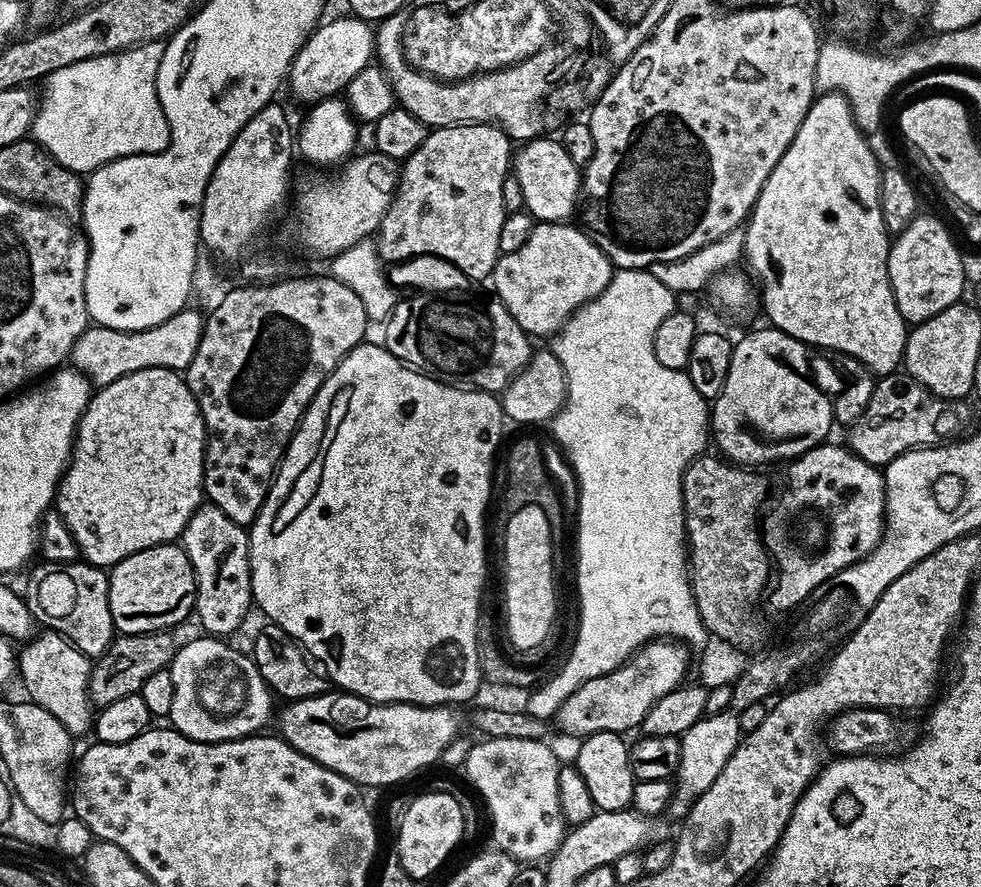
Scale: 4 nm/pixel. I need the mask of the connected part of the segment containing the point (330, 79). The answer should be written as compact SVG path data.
M343 15L337 20L325 19L292 59L288 80L292 84L293 94L304 106L311 106L343 93L354 74L373 63L376 51L373 25L367 20L359 20L357 16Z

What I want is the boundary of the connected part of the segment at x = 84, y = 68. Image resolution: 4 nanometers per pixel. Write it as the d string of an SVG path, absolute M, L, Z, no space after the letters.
M153 42L150 44L142 44L138 48L130 48L127 52L112 52L108 56L99 56L98 58L90 58L82 62L74 62L70 66L66 66L57 72L51 72L43 81L44 97L41 95L38 100L36 109L36 118L32 121L30 129L31 135L34 137L37 145L48 155L53 156L59 164L69 168L71 172L77 174L91 174L96 169L108 164L112 160L117 160L123 156L137 156L138 154L154 154L168 148L169 142L172 141L172 131L168 125L166 114L160 105L160 99L156 93L156 79L158 78L158 66L162 62L162 54L164 53L164 44Z

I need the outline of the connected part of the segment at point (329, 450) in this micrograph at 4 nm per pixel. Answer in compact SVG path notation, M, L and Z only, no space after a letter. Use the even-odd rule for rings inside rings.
M362 342L362 343L361 343L361 344L360 344L360 345L358 345L358 347L357 347L357 348L355 348L355 349L354 349L354 350L350 350L350 354L346 354L346 358L342 358L342 362L338 362L338 366L337 366L337 367L336 367L336 368L335 368L335 370L333 370L333 371L332 371L332 373L330 373L330 375L329 375L329 376L328 376L328 377L327 377L327 378L326 378L326 382L325 382L325 383L324 383L324 385L322 385L322 387L320 387L320 389L319 389L319 390L318 390L318 394L317 394L317 395L316 395L316 396L315 396L315 397L314 397L314 399L313 399L313 400L312 400L312 401L311 401L311 402L310 402L310 406L309 406L309 407L308 407L308 409L307 409L307 410L305 410L305 412L304 412L304 416L303 416L303 417L302 417L302 419L300 419L300 425L298 425L298 427L297 427L297 428L296 428L296 432L295 432L295 433L294 433L294 435L293 435L293 436L292 436L292 440L291 440L291 441L290 441L290 442L289 442L289 443L288 443L288 448L287 448L287 450L286 450L286 451L284 451L284 458L283 458L283 460L281 460L281 461L280 461L280 467L279 467L279 468L277 468L277 469L276 469L276 474L275 474L275 476L273 476L273 477L272 477L272 479L271 479L271 481L270 481L270 487L269 487L269 490L268 490L268 497L266 497L266 499L264 499L264 504L263 504L263 505L262 505L262 506L261 506L261 507L260 507L260 512L259 512L259 514L257 514L257 515L256 515L256 521L254 521L254 522L253 522L253 524L251 524L251 526L250 526L250 527L249 527L249 528L248 528L248 538L249 538L249 570L251 570L251 572L252 572L252 599L253 599L253 601L254 601L254 604L255 604L255 607L256 607L256 608L257 608L257 609L258 609L258 608L259 608L259 607L260 607L260 608L261 608L261 610L262 610L262 611L264 611L264 612L265 612L265 614L266 614L266 615L268 615L268 617L267 617L267 619L268 619L268 620L269 620L269 621L272 621L272 622L274 622L274 623L276 623L276 624L277 624L277 625L278 625L278 626L279 626L279 627L280 627L280 629L282 629L282 631L283 631L283 632L284 632L284 634L285 634L285 636L287 636L287 637L288 637L288 639L289 639L289 640L291 640L291 641L293 641L293 642L295 642L295 643L297 643L297 644L299 644L299 645L300 645L300 647L301 647L301 648L303 648L303 649L304 649L304 651L305 651L305 653L307 653L307 655L308 655L308 656L309 656L309 657L311 657L311 659L312 659L312 660L313 660L313 661L316 661L316 662L318 662L318 664L319 664L319 660L320 660L320 664L321 664L321 665L320 665L320 664L319 664L319 667L320 667L320 668L321 668L321 669L322 669L322 672L323 672L323 675L324 675L324 676L325 676L325 677L327 677L327 679L328 679L328 680L329 680L329 681L331 681L331 683L332 683L332 680L333 680L333 682L334 682L334 683L336 683L336 684L333 684L333 685L335 685L335 687L336 687L336 688L337 688L337 689L339 689L339 691L342 691L342 692L353 692L353 694L354 694L354 695L356 695L356 696L360 696L360 697L361 697L361 698L362 698L362 699L363 699L363 700L370 700L370 701L372 701L372 703L374 703L374 704L418 704L418 705L421 705L421 706L460 706L460 703L462 703L462 702L463 702L463 700L468 700L468 699L470 699L470 698L471 698L471 696L472 696L472 695L474 695L474 694L475 694L475 692L476 692L476 691L478 691L478 690L479 690L479 688L480 688L480 684L481 684L481 685L482 685L482 673L481 673L481 670L480 670L480 646L479 646L479 643L478 643L478 635L477 635L477 636L476 636L476 631L478 631L478 630L479 630L479 628L480 628L480 591L482 591L482 590L483 590L483 588L484 588L484 575L486 575L486 574L487 574L487 572L488 572L488 552L487 552L487 550L486 550L486 549L484 549L484 511L486 511L486 510L487 510L487 508L488 508L488 499L490 499L490 498L491 498L491 496L492 496L492 459L494 459L494 458L495 458L495 456L496 456L496 447L498 447L498 446L499 446L499 444L500 444L500 435L502 435L502 434L503 434L503 432L504 432L504 424L505 424L505 425L506 425L506 417L505 417L505 415L504 415L504 410L503 410L503 407L502 407L502 404L501 404L501 401L500 401L500 400L499 400L499 399L497 399L497 397L496 397L496 396L495 396L495 395L493 395L493 393L491 393L491 392L482 392L482 391L479 391L479 390L477 390L477 389L475 389L475 388L469 388L469 387L467 387L467 386L457 386L457 385L456 385L456 384L455 384L455 383L452 383L452 382L445 382L445 381L443 381L443 380L441 380L441 379L439 379L439 378L437 378L437 377L434 377L434 376L430 376L430 375L427 375L427 374L425 374L425 373L423 373L423 372L421 372L421 371L419 371L419 370L417 370L417 369L415 369L415 368L409 368L409 367L408 367L408 365L406 365L406 364L403 364L403 362L402 362L402 361L400 361L400 360L399 360L399 359L398 359L398 358L394 358L394 354L390 354L390 353L389 353L389 352L388 352L388 349L387 349L387 348L385 348L385 347L383 347L383 346L381 346L381 345L380 345L380 344L379 344L379 343L376 343L376 344L377 344L377 345L376 345L376 344L368 344L368 343L369 343L369 342Z

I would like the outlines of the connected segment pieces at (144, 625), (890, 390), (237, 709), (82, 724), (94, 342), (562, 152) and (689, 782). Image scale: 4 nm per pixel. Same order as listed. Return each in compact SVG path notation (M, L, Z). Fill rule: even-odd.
M169 542L166 544L159 544L158 546L150 546L146 550L138 550L138 554L130 554L126 558L122 558L122 562L112 565L110 571L107 573L109 580L109 606L110 614L113 616L113 626L117 633L123 635L146 635L148 633L163 632L165 630L175 629L175 624L180 624L187 618L188 612L195 609L196 606L196 574L194 566L191 565L191 560L187 556L187 551L179 543Z
M884 374L876 380L874 394L862 418L847 429L847 447L867 464L883 466L911 448L935 448L961 435L964 412L959 403L934 396L930 390L907 374Z
M201 635L201 640L192 640L189 644L181 643L170 665L174 678L174 703L170 706L167 719L171 727L181 732L186 738L216 744L219 740L241 740L244 736L254 736L268 719L273 719L273 693L256 668L251 655L235 652L223 639L211 635Z
M53 630L37 633L21 648L17 663L20 678L25 681L27 697L56 716L73 737L89 733L94 726L94 712L88 694L93 661L73 642Z
M185 306L166 322L150 326L146 330L127 332L103 326L90 326L74 342L71 363L76 371L84 373L93 385L103 386L126 374L151 368L186 370L198 350L198 342L204 333L205 313L193 306Z
M537 138L527 141L524 148L515 153L514 176L520 187L520 196L524 199L523 207L536 222L564 222L572 211L577 211L576 195L582 192L582 172L577 164L570 162L570 154L560 144L559 139Z
M731 709L710 716L702 716L681 735L679 768L672 784L671 797L666 811L668 816L682 820L688 815L693 803L710 788L714 779L721 774L722 768L732 757L741 738L738 715Z

